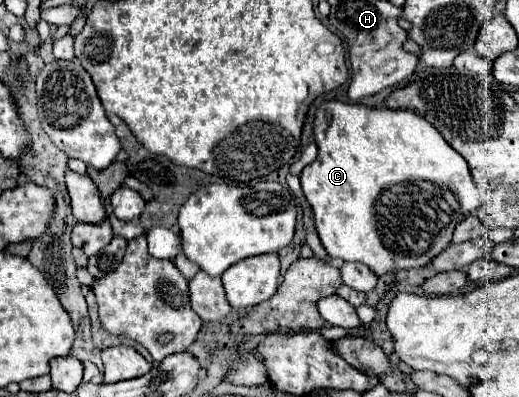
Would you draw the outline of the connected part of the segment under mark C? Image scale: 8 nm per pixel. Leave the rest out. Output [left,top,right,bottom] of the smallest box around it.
[300,101,482,277]

